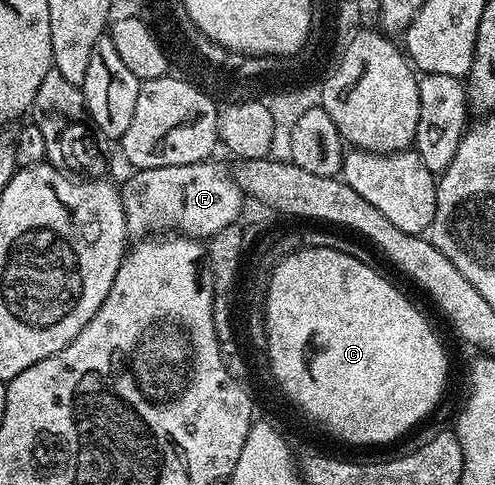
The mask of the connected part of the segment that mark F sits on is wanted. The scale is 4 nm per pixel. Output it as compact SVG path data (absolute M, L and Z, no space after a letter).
M210 158L199 164L132 171L130 173L132 176L119 188L128 233L132 237L139 238L144 234L163 234L168 230L174 230L192 238L210 238L213 234L217 234L217 230L223 230L225 226L236 223L240 219L239 211L243 208L245 193L239 189L232 169L214 162L215 160Z

